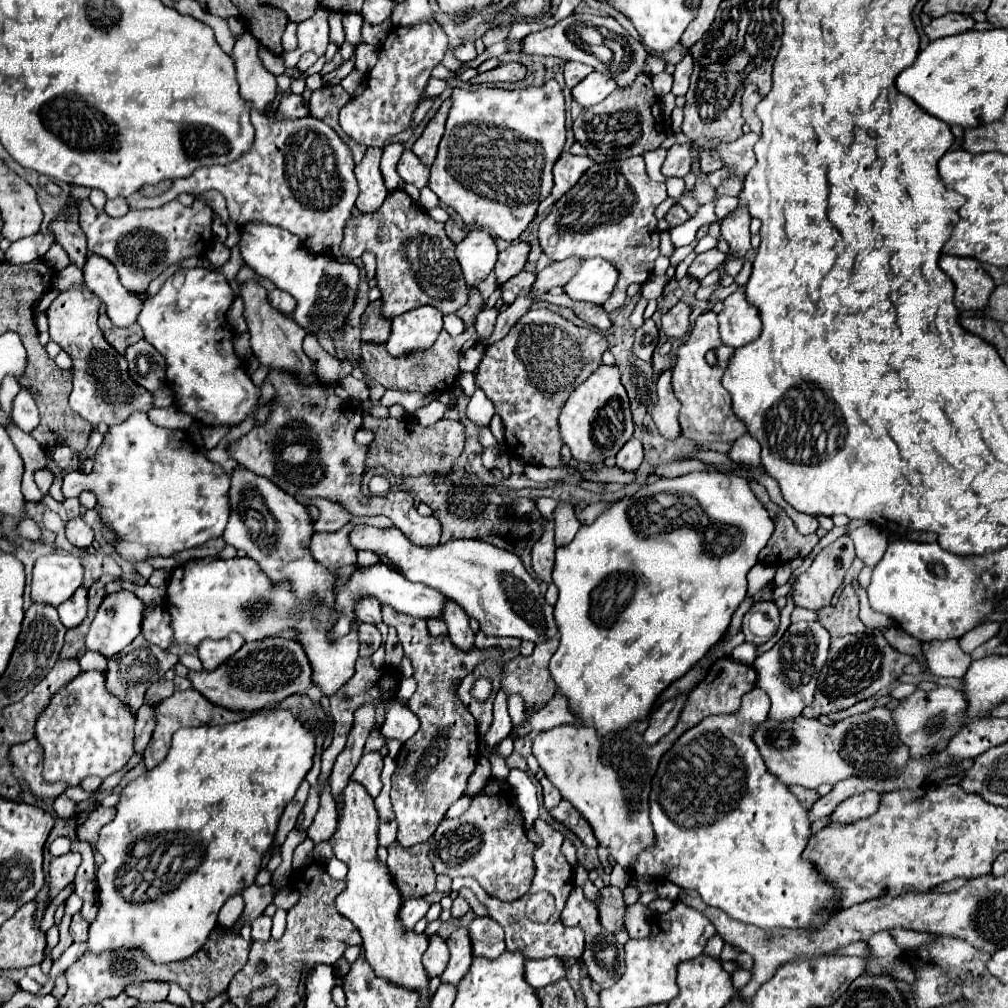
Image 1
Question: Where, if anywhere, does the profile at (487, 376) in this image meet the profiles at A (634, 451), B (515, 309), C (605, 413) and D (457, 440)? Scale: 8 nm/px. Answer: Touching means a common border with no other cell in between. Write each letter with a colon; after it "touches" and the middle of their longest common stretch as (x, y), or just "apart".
A: touches (623, 469)
B: touches (509, 329)
C: touches (567, 399)
D: apart

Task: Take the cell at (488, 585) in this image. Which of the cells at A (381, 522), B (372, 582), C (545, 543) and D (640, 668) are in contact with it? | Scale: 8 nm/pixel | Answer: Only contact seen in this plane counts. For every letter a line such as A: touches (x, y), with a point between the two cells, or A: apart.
A: touches (372, 526)
B: touches (425, 584)
C: touches (535, 577)
D: touches (555, 621)

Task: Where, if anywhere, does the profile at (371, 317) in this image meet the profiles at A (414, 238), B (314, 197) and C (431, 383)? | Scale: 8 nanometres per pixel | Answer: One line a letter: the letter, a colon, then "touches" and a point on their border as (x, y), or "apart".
A: touches (380, 313)
B: apart
C: touches (373, 344)

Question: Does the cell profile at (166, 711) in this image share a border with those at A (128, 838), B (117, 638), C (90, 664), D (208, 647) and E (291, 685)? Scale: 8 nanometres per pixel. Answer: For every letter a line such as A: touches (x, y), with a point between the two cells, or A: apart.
A: touches (194, 726)
B: apart
C: apart
D: apart
E: touches (217, 705)

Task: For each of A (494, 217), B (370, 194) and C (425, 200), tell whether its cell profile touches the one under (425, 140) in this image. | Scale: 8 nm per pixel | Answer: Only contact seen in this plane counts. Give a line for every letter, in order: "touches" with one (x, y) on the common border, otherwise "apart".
A: touches (443, 132)
B: apart
C: apart

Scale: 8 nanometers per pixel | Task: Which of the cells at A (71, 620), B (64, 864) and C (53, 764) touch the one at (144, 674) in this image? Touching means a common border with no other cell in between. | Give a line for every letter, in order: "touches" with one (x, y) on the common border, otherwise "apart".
A: apart
B: apart
C: touches (117, 698)

